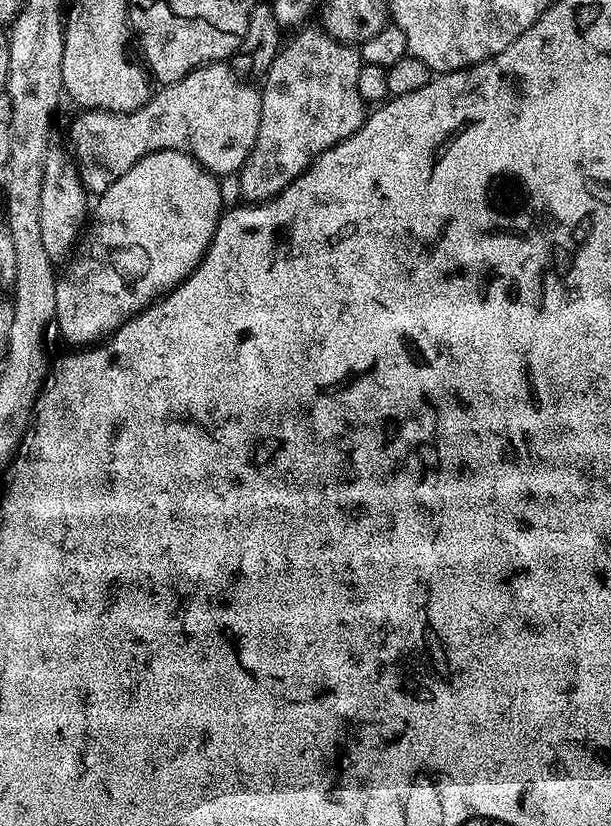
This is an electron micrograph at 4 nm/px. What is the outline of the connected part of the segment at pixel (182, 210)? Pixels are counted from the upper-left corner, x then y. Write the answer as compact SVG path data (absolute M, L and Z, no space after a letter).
M155 152L142 158L142 162L138 162L130 170L126 170L126 174L122 178L118 178L118 182L114 186L110 186L106 192L99 193L97 200L100 201L97 204L95 201L94 204L94 219L87 225L86 231L71 257L73 260L72 265L68 268L68 273L65 276L63 273L59 277L56 290L56 320L58 325L60 324L61 334L68 336L69 342L72 343L69 345L91 346L101 338L111 336L116 329L121 328L124 321L139 312L142 306L154 303L156 299L164 295L166 290L177 288L181 280L186 279L189 272L195 270L196 265L202 262L204 250L210 246L212 233L215 232L222 215L219 183L221 184L221 181L190 154L185 152Z

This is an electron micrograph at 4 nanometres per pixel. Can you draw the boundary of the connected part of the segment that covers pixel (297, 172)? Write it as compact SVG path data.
M300 30L292 41L281 47L270 70L262 78L262 122L258 122L258 138L254 150L238 173L240 192L248 202L263 202L277 196L294 178L301 176L328 148L350 138L364 125L366 105L358 94L358 70L362 63L355 47L341 44L323 31Z

